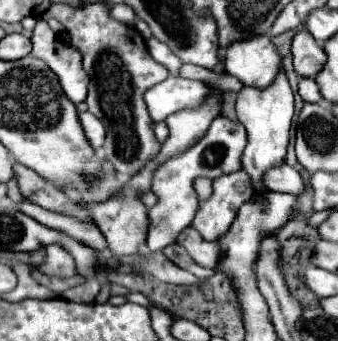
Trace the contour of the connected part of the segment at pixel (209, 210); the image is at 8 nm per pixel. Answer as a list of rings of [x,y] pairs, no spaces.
[[[231,172],[213,180],[213,196],[199,204],[193,226],[209,242],[225,234],[241,204],[251,200],[251,180],[247,174]]]

